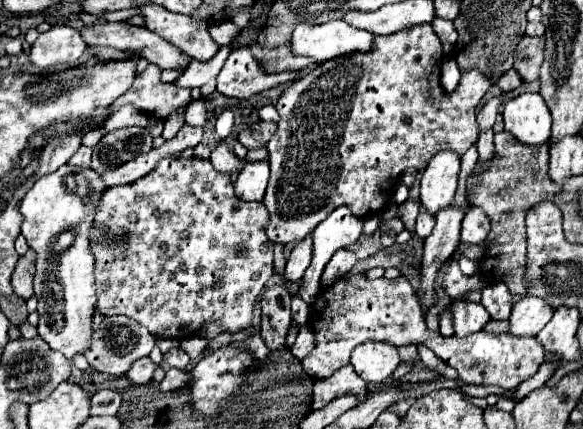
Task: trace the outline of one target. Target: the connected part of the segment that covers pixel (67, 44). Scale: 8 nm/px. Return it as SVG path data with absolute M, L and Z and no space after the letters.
M56 24L48 32L40 34L32 46L30 60L36 68L44 70L56 64L74 64L86 52L86 42L80 30L68 24Z

